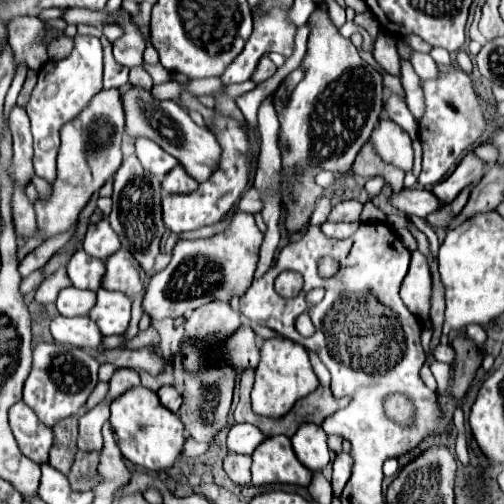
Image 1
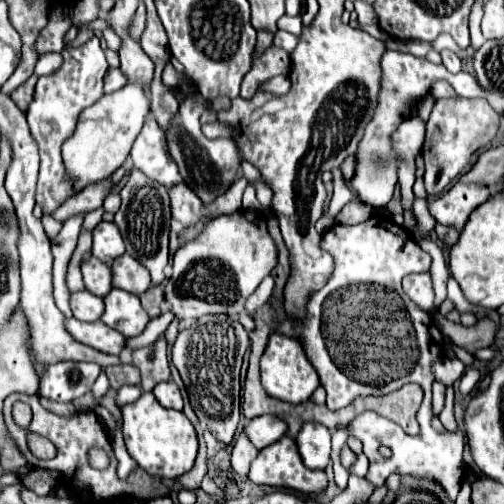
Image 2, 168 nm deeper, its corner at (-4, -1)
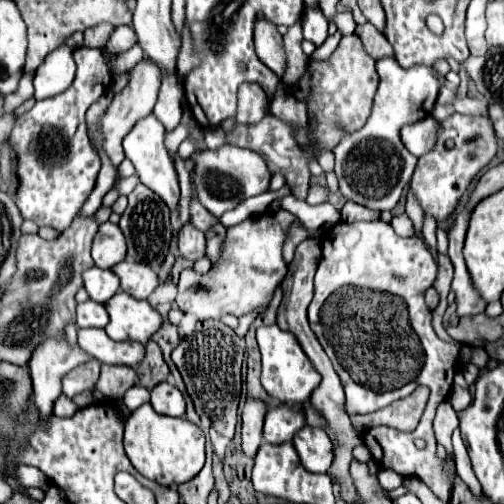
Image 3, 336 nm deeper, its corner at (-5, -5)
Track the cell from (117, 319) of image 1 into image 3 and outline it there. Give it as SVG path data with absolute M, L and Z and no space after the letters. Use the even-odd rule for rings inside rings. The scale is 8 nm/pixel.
M117 292L105 304L111 322L105 326L105 332L117 340L135 340L145 344L159 328L161 328L161 314L151 308L147 300L137 300L127 292Z

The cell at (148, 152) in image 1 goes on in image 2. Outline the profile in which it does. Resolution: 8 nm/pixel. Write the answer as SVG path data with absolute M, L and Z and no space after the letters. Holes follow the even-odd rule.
M148 118L144 122L142 132L138 134L132 152L130 152L134 166L148 174L148 178L154 178L156 182L164 186L174 186L174 182L180 182L180 170L172 156L168 154L164 130L156 124L154 118Z

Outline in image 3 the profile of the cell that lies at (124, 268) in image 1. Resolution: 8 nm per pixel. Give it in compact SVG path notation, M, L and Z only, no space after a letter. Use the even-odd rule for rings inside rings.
M123 260L111 270L121 278L121 290L133 298L147 298L159 286L159 276L147 264Z

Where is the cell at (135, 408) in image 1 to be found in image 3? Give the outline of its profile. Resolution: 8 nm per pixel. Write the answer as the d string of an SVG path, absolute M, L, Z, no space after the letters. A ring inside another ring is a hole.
M149 404L139 406L125 420L125 454L133 468L161 486L177 486L189 482L205 464L205 436L203 430L187 418L171 418L157 414Z

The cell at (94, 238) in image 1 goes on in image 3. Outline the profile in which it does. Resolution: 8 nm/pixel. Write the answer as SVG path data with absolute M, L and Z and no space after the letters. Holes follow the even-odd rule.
M113 222L101 224L93 238L93 248L91 248L95 266L113 268L121 260L125 260L125 254L127 254L127 244L125 244L125 238L119 226Z

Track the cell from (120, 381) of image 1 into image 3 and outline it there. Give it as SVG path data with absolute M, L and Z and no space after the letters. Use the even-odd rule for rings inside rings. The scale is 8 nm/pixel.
M101 366L101 376L95 384L95 390L109 400L121 400L123 394L137 382L137 374L127 366Z

